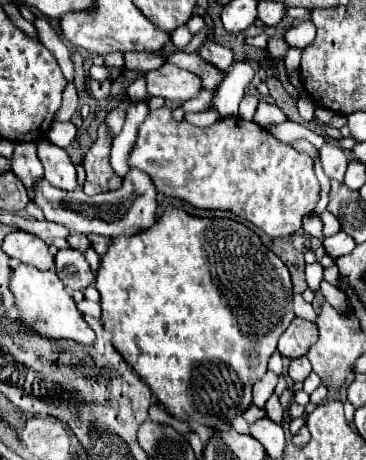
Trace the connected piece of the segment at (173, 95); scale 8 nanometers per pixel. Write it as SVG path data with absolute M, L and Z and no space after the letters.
M165 63L159 69L147 71L145 81L147 81L147 93L151 97L159 95L163 99L177 103L189 101L201 91L201 79L197 79L197 75L185 69L179 69L173 63Z

